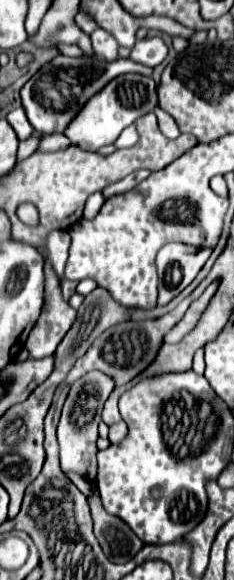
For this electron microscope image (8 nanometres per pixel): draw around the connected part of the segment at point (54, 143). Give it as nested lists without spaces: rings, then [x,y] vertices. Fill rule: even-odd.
[[[52,133],[52,135],[46,135],[44,141],[40,143],[40,149],[38,151],[58,151],[58,149],[66,149],[70,145],[70,141],[60,135],[60,133]]]

